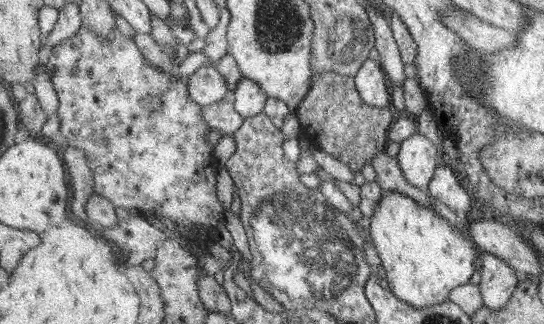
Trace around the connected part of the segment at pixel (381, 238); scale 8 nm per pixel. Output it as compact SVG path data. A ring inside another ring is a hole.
M384 192L383 198L375 209L370 223L370 235L378 249L382 266L386 271L389 288L400 301L412 307L432 307L445 303L456 287L470 283L474 271L478 269L478 246L464 235L464 231L452 227L452 223L432 208L404 195L402 192Z

